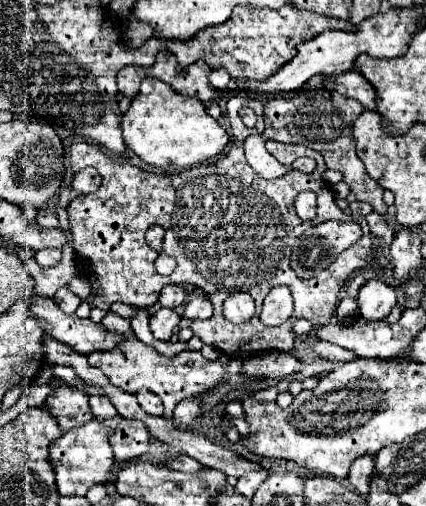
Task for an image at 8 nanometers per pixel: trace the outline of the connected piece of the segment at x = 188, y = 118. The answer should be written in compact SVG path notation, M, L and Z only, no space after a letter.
M143 78L141 90L151 92L139 92L121 118L123 140L141 160L163 170L183 170L223 152L229 136L217 120L207 114L203 102L183 96L155 78Z

